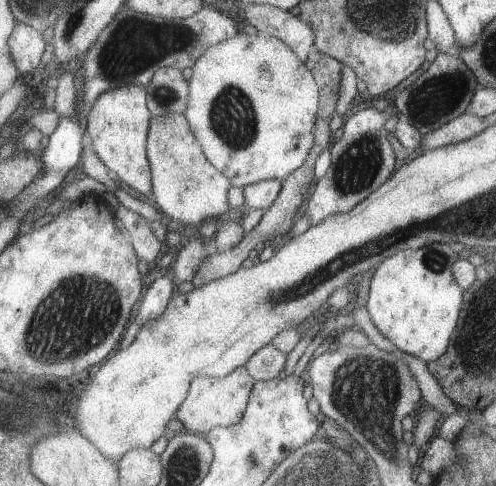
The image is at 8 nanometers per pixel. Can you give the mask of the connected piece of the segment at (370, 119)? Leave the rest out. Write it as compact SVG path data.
M367 108L353 114L341 127L343 136L332 144L329 151L332 162L326 174L312 188L311 196L307 198L301 215L310 219L310 227L315 227L331 216L353 211L363 200L372 196L399 168L391 142L387 140L390 134L385 131L387 117L395 118L383 110Z

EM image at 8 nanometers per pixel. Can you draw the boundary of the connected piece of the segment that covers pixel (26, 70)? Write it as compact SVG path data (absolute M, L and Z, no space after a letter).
M19 24L10 40L10 48L19 71L27 77L43 62L47 42L45 36L35 28Z

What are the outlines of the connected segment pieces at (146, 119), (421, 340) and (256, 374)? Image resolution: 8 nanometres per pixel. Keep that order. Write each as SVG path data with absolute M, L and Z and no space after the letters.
M136 85L103 92L87 116L93 148L120 184L154 198L153 172L148 157L148 130L152 120L147 87Z
M434 243L418 250L403 250L378 265L366 307L378 331L399 351L426 364L445 355L463 308L465 292L453 275L452 265L463 257L453 252L449 243Z
M269 345L261 348L259 352L255 352L247 360L245 368L248 368L249 374L256 381L268 381L279 376L279 371L285 366L285 362L287 362L287 354L283 354L273 345Z

